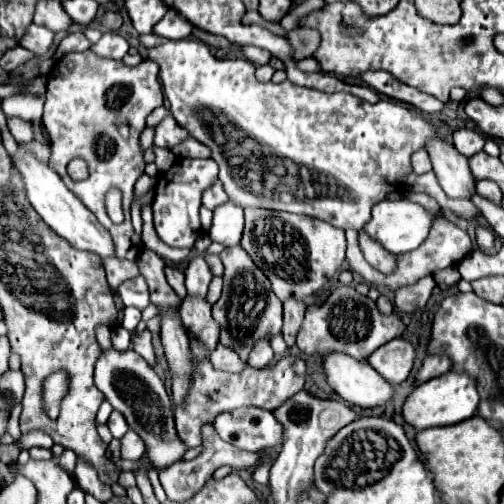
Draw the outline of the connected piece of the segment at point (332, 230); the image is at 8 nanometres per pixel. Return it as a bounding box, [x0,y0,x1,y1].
[240,208,346,300]

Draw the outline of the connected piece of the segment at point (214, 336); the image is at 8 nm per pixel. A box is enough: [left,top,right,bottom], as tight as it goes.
[180,296,220,350]

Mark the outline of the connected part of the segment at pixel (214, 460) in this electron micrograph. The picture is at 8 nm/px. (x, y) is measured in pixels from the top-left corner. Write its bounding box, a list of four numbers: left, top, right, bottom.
[160,426,260,502]

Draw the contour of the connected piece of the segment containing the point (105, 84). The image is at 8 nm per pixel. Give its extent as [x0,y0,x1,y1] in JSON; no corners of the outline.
[42,52,162,260]

